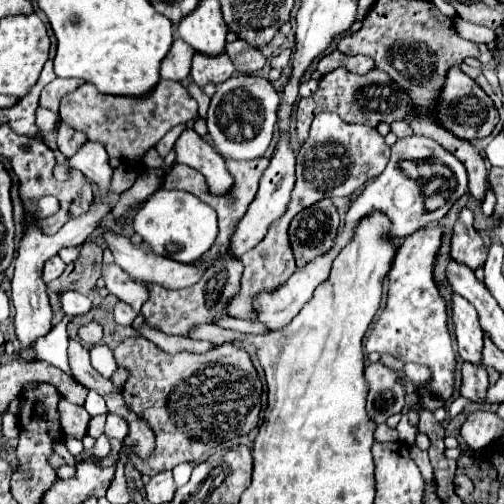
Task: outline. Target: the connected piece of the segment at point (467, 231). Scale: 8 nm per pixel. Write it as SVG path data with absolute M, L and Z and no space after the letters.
M463 208L453 224L453 236L451 236L451 258L467 264L469 268L477 268L487 260L487 248L481 238L481 234L473 226L473 212L469 208Z

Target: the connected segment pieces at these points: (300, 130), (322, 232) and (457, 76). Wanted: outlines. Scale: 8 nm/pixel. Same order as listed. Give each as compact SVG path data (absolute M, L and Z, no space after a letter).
M339 68L319 80L319 88L313 96L301 98L295 108L295 120L297 120L297 140L303 144L309 134L311 120L317 112L335 112L341 116L341 120L349 124L365 124L375 128L379 122L393 122L393 120L405 120L409 114L409 98L397 90L397 86L391 86L391 78L381 70L371 70L369 74L357 76L347 72L345 68Z
M329 198L301 210L289 224L289 242L297 268L305 268L315 258L329 252L339 226L337 208Z
M459 68L449 70L449 76L445 80L445 90L441 92L441 102L437 104L437 114L441 118L441 124L447 130L451 130L453 134L465 140L489 136L495 124L499 122L499 114L497 114L493 100L483 92L483 88L473 78L469 78Z

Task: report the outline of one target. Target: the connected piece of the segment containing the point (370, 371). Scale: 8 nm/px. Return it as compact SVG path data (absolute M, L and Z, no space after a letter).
M381 362L369 364L365 368L367 392L367 414L375 424L385 422L391 414L401 412L405 406L405 388L399 376L385 368Z

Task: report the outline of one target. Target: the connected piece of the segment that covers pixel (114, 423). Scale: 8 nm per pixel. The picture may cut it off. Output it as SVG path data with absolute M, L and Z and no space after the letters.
M107 414L107 424L105 424L105 434L109 438L117 438L123 440L127 436L127 422L121 416L115 414Z

